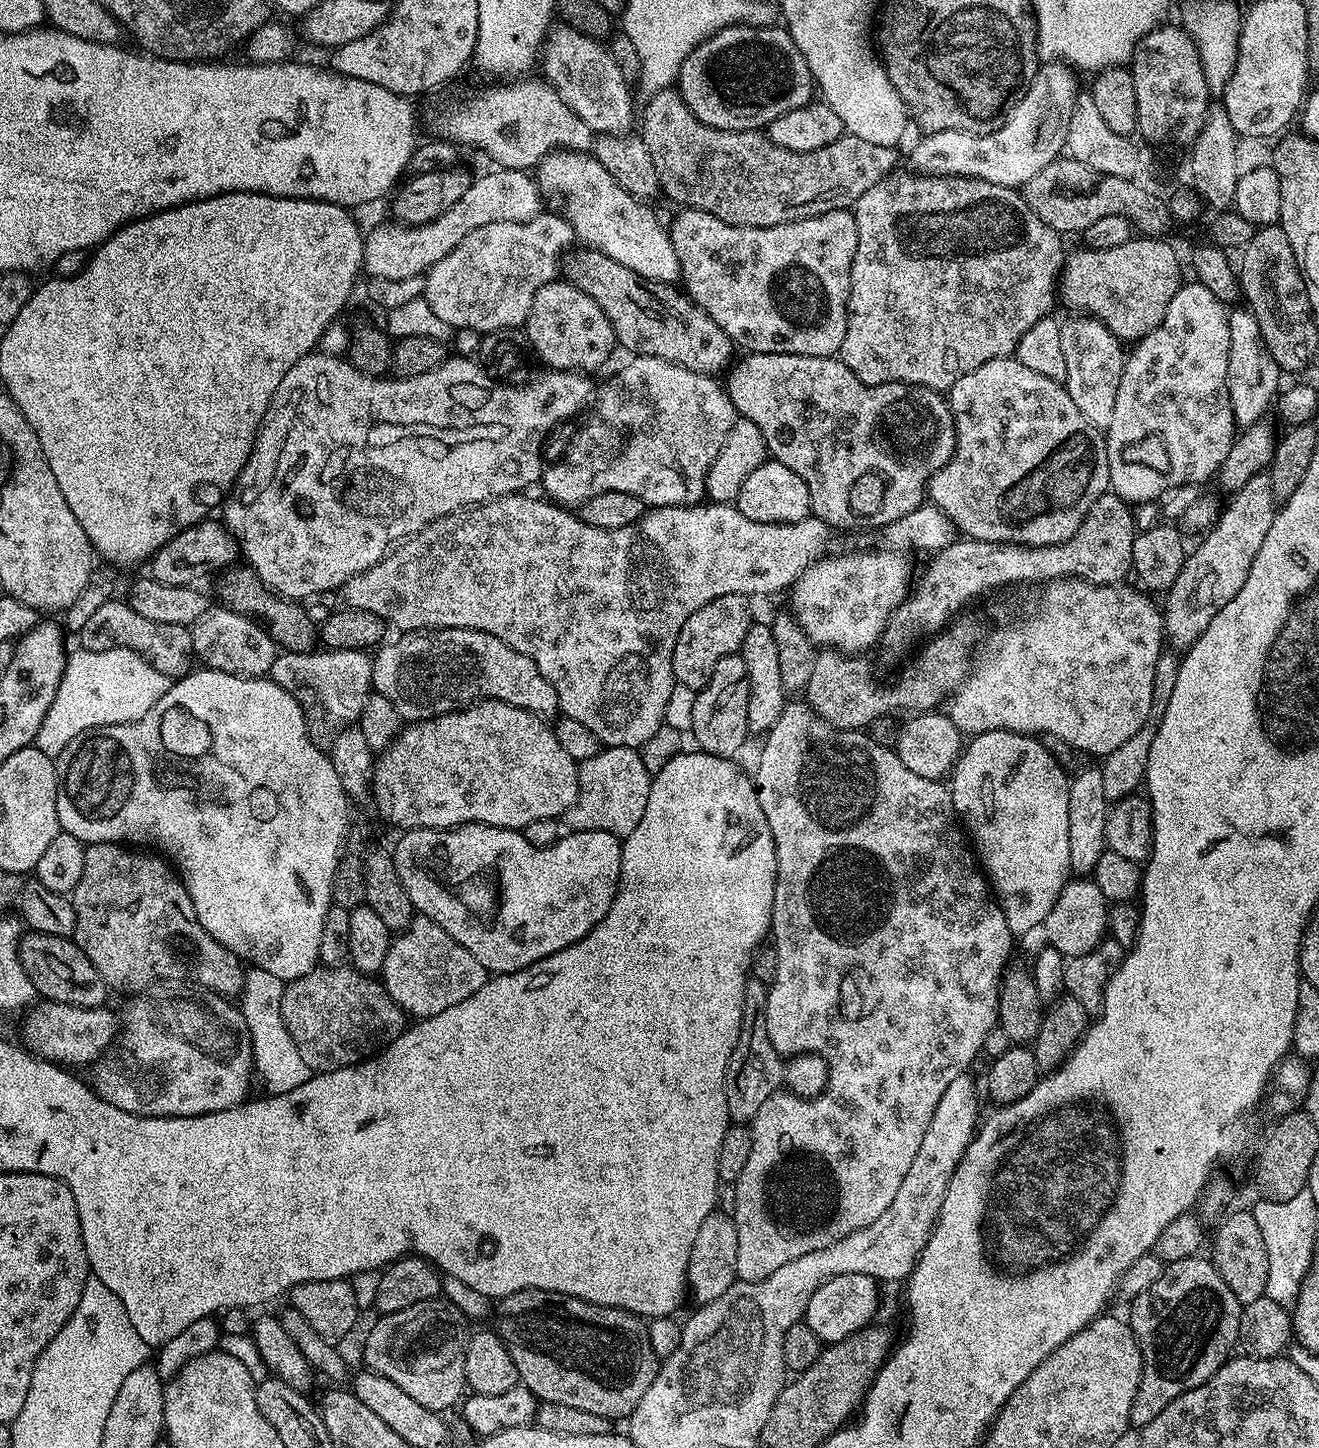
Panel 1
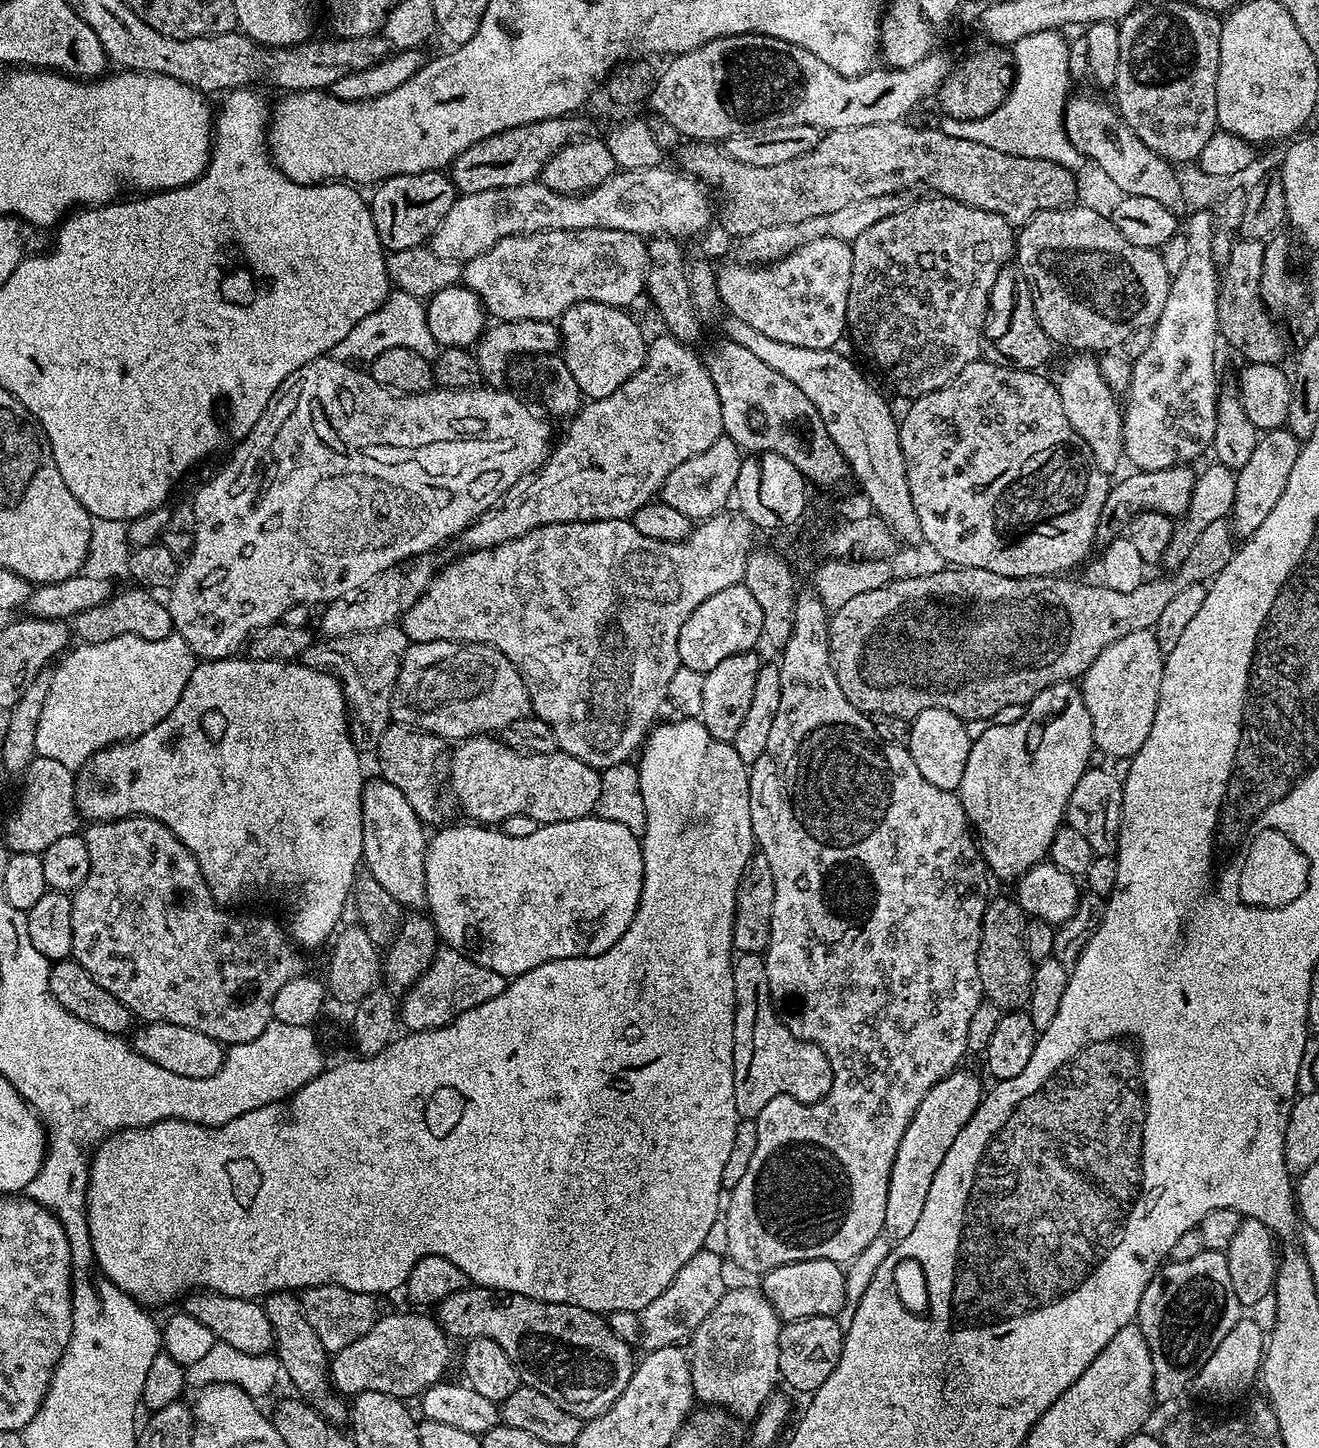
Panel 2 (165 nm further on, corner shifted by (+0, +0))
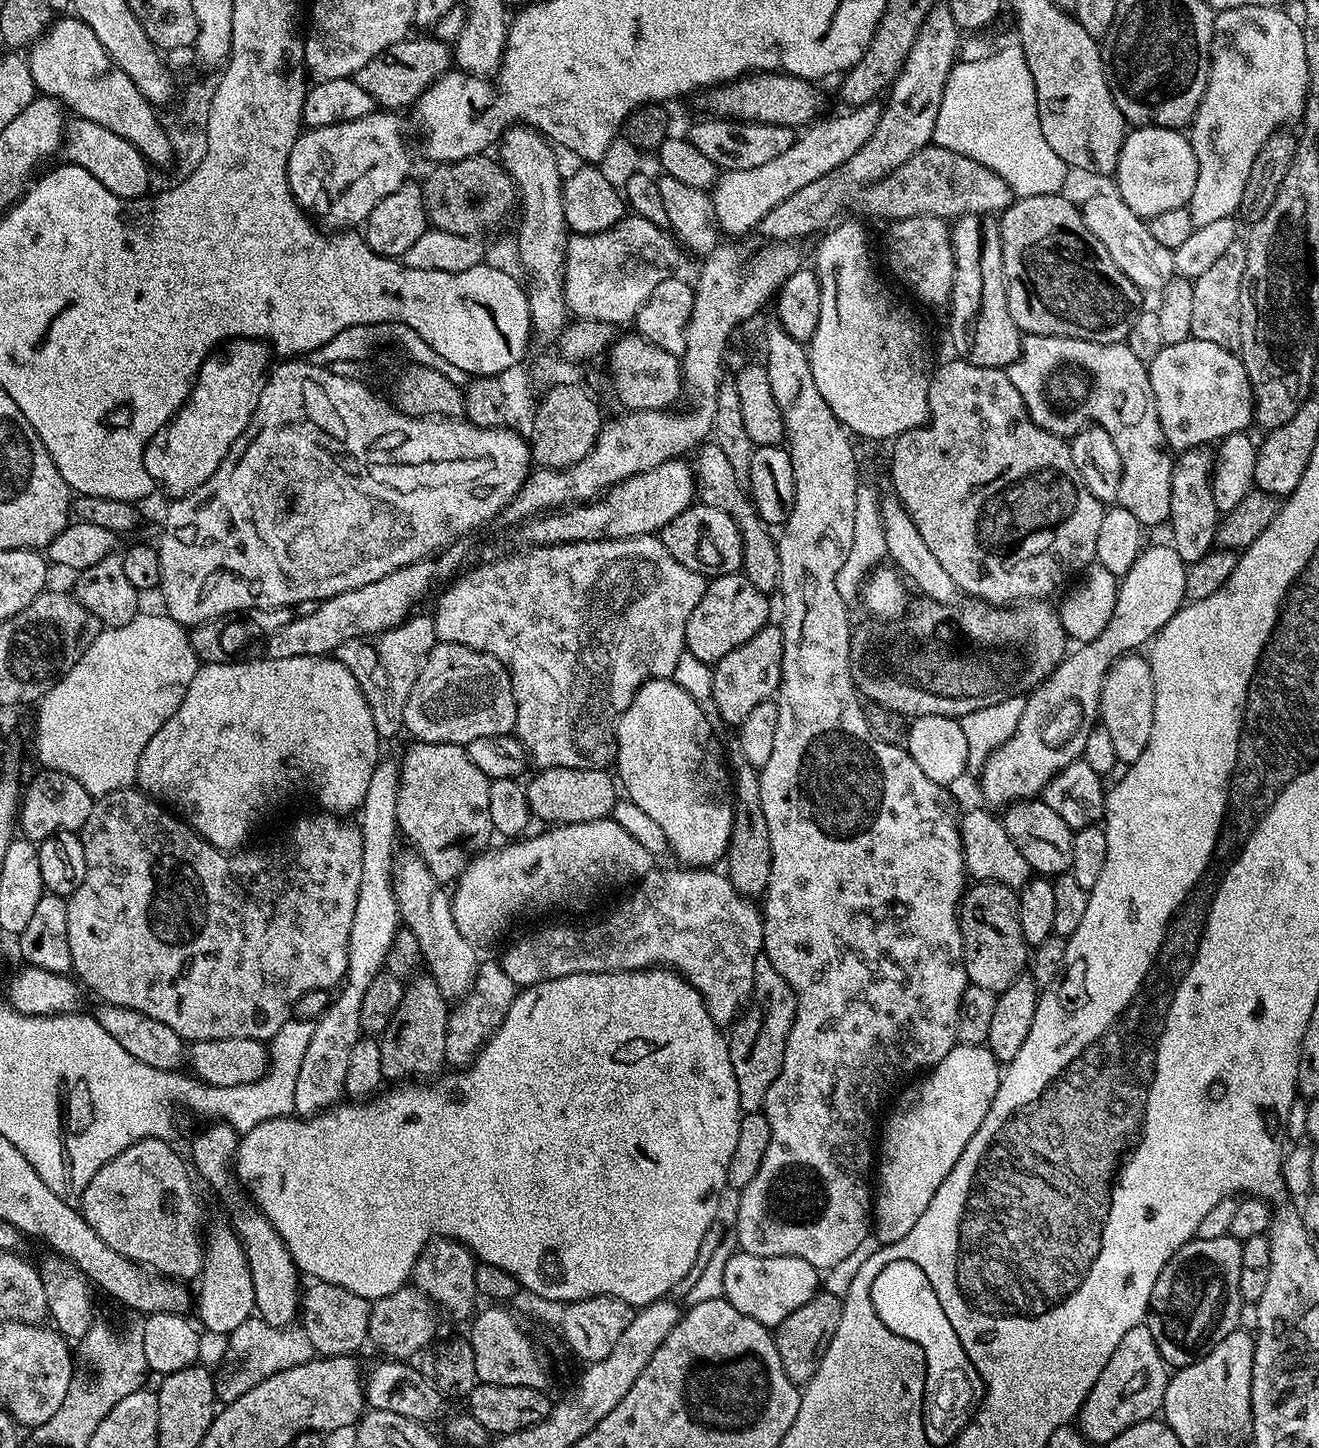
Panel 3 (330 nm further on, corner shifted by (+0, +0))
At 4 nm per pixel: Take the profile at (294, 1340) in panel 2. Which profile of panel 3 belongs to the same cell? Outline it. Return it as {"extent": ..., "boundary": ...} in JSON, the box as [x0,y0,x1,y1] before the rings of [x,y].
{"extent":[190,1122,302,1328],"boundary":[[[219,1122],[209,1123],[207,1126],[204,1126],[204,1129],[192,1140],[192,1160],[190,1156],[190,1164],[194,1169],[195,1175],[199,1177],[199,1179],[201,1176],[201,1178],[228,1203],[228,1216],[232,1219],[233,1228],[231,1228],[231,1231],[234,1233],[236,1239],[244,1246],[246,1262],[250,1266],[250,1278],[254,1282],[255,1315],[263,1319],[271,1327],[287,1328],[297,1319],[300,1311],[300,1302],[302,1299],[302,1283],[300,1284],[300,1280],[302,1281],[302,1273],[300,1269],[296,1267],[296,1262],[293,1260],[290,1250],[286,1246],[284,1237],[278,1234],[278,1230],[268,1221],[266,1214],[261,1212],[242,1191],[242,1185],[240,1181],[236,1179],[236,1173],[234,1171],[237,1143],[238,1134],[229,1124],[221,1124]]]}

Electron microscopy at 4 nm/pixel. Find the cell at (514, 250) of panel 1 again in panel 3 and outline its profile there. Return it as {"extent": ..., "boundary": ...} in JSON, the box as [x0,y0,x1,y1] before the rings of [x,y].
{"extent":[564,214,677,326],"boundary":[[[635,214],[625,215],[624,219],[605,232],[585,236],[569,235],[564,255],[564,300],[568,303],[569,313],[581,320],[597,320],[619,326],[624,326],[627,320],[635,321],[640,308],[646,304],[660,280],[673,275],[676,248],[677,241],[665,229]]]}

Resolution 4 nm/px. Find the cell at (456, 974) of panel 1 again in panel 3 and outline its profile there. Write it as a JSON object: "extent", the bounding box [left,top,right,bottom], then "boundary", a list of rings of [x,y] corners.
{"extent":[446,962,518,1070],"boundary":[[[499,962],[481,963],[476,969],[476,980],[471,990],[465,994],[448,1013],[448,1033],[446,1034],[446,1061],[453,1069],[463,1070],[482,1051],[484,1043],[497,1032],[502,1022],[508,1019],[508,1011],[514,1002],[518,985],[502,970]]]}

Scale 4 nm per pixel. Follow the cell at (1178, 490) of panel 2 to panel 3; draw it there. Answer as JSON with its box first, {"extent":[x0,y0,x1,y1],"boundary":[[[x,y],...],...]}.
{"extent":[1168,447,1218,566],"boundary":[[[1211,447],[1191,448],[1179,453],[1172,470],[1172,497],[1168,519],[1173,534],[1180,536],[1178,551],[1188,566],[1206,557],[1216,544],[1218,513],[1211,494],[1213,461],[1214,452]]]}

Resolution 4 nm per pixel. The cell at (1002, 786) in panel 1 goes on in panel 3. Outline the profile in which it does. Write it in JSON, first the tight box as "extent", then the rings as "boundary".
{"extent":[978,544,1187,806],"boundary":[[[1156,544],[1153,548],[1146,549],[1145,547],[1138,552],[1137,560],[1129,572],[1119,577],[1113,614],[1105,629],[1092,641],[1081,643],[1077,647],[1077,652],[1069,651],[1060,661],[1060,665],[1037,688],[1027,693],[1025,710],[1022,711],[1022,718],[1019,719],[1013,736],[1004,745],[998,746],[990,753],[984,767],[978,772],[978,781],[985,805],[1007,806],[1015,804],[1018,800],[1039,797],[1056,773],[1085,755],[1084,747],[1092,736],[1092,727],[1097,727],[1098,724],[1100,688],[1104,685],[1108,669],[1120,657],[1135,653],[1140,650],[1140,647],[1143,649],[1164,629],[1166,622],[1170,622],[1170,618],[1174,618],[1174,614],[1184,607],[1186,576],[1187,567],[1184,559],[1180,557],[1175,547],[1167,548],[1164,544]]]}

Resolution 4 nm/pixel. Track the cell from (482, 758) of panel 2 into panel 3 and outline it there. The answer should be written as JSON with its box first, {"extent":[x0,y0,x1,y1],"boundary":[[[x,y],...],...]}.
{"extent":[526,768,618,826],"boundary":[[[546,768],[535,774],[537,776],[532,781],[527,781],[526,791],[528,805],[537,821],[545,820],[548,826],[563,826],[611,817],[618,799],[618,784],[611,771],[603,768]]]}

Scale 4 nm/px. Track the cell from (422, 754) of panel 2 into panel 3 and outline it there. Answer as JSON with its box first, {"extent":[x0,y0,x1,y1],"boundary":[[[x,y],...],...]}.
{"extent":[396,742,494,882],"boundary":[[[419,742],[411,745],[413,748],[405,754],[404,760],[399,761],[400,765],[400,785],[398,786],[398,814],[396,815],[396,827],[399,835],[404,836],[413,844],[415,855],[422,858],[422,862],[426,862],[426,866],[430,870],[430,874],[441,882],[455,881],[463,872],[464,867],[468,865],[468,861],[473,856],[485,851],[489,847],[488,839],[493,839],[494,833],[492,823],[490,822],[490,781],[486,774],[482,774],[482,770],[478,770],[478,766],[474,766],[474,762],[470,762],[467,751],[459,744],[422,744]]]}

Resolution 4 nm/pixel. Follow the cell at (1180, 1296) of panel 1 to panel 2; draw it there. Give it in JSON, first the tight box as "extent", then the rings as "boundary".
{"extent":[1135,1250,1237,1401],"boundary":[[[1205,1250],[1194,1254],[1194,1258],[1186,1258],[1186,1262],[1168,1262],[1157,1268],[1138,1302],[1135,1318],[1150,1350],[1154,1370],[1152,1394],[1157,1401],[1178,1395],[1195,1381],[1204,1357],[1231,1330],[1232,1311],[1237,1308],[1223,1251]]]}

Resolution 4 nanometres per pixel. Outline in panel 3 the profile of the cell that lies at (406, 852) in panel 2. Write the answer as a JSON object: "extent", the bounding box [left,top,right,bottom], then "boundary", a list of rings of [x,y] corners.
{"extent":[392,855,478,1002],"boundary":[[[401,855],[397,859],[394,865],[392,889],[396,895],[403,927],[412,931],[414,938],[418,938],[423,967],[438,986],[438,990],[442,990],[444,999],[449,1002],[459,1002],[471,990],[476,980],[478,948],[466,938],[462,938],[462,930],[458,930],[458,922],[454,922],[449,889],[444,888],[447,887],[442,886],[441,881],[430,874],[426,862],[422,862],[420,856]]]}

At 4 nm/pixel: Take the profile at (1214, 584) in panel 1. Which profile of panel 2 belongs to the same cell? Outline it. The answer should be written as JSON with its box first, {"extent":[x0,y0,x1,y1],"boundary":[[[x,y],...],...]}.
{"extent":[1230,427,1302,538],"boundary":[[[1287,427],[1265,431],[1259,437],[1246,461],[1246,466],[1235,473],[1234,502],[1230,513],[1230,528],[1240,538],[1252,535],[1262,522],[1266,522],[1266,514],[1278,506],[1278,498],[1282,498],[1282,490],[1286,490],[1286,478],[1290,478],[1290,470],[1294,470],[1294,462],[1298,462],[1298,454],[1302,447]]]}

